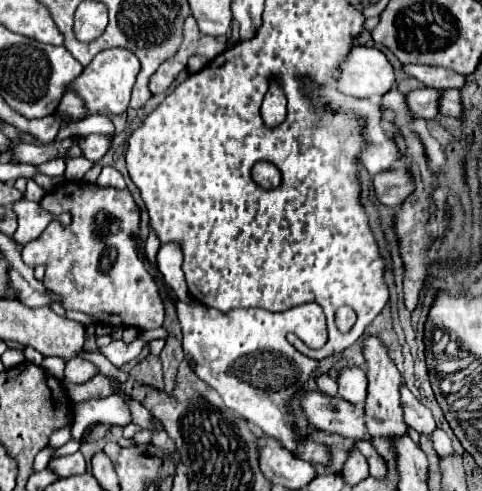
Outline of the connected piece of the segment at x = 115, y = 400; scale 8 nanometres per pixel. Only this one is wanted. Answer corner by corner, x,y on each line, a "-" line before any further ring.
107,396
103,400
79,402
75,406
75,420
71,426
71,438
81,440
83,430
97,420
101,424
127,426
131,422
131,414
129,414
129,408
121,396

